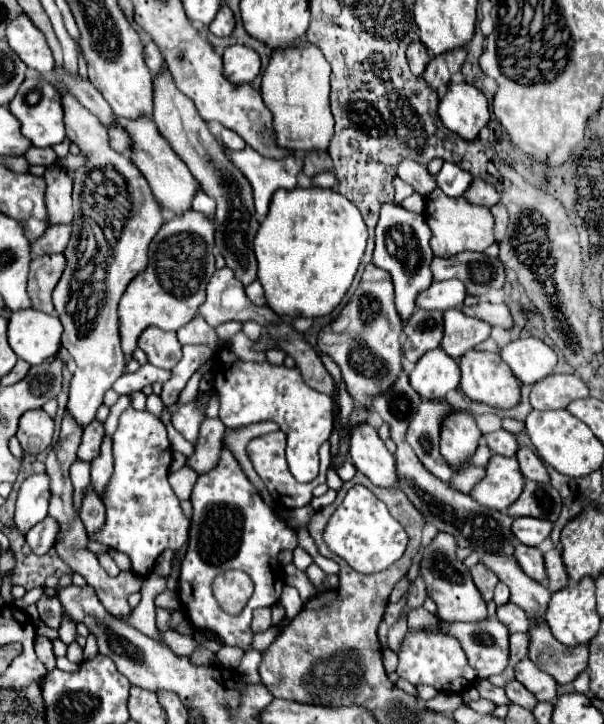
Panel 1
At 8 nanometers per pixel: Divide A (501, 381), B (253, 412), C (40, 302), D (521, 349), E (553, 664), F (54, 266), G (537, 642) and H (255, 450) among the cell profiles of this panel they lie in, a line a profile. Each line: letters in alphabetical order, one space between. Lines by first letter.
A
B
C F
D
E G
H

